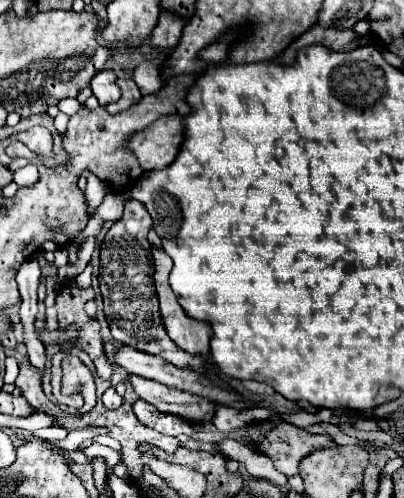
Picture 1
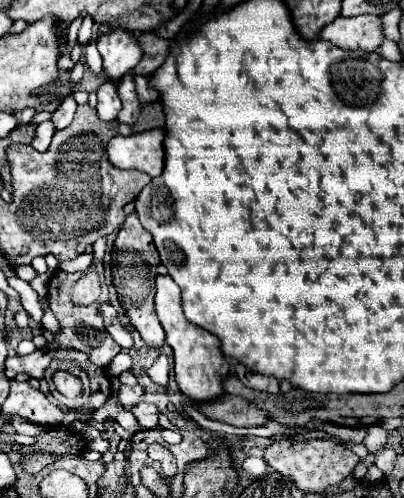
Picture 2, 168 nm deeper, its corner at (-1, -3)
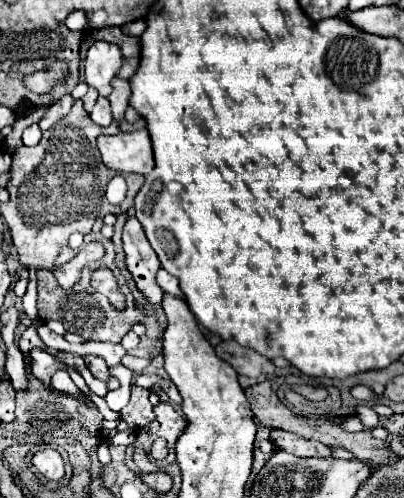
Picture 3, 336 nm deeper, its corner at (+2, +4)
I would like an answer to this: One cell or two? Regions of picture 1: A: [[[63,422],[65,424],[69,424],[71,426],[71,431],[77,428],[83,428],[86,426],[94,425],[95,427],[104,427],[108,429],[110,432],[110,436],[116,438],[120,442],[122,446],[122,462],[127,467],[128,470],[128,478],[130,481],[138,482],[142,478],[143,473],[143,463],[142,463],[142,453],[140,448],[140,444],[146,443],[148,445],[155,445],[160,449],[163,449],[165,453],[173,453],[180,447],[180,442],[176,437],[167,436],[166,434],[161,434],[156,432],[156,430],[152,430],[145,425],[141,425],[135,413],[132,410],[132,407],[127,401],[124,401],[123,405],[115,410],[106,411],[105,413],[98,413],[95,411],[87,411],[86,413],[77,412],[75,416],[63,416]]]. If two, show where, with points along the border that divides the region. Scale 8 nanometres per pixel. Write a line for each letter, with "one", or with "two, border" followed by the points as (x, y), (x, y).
A: one

